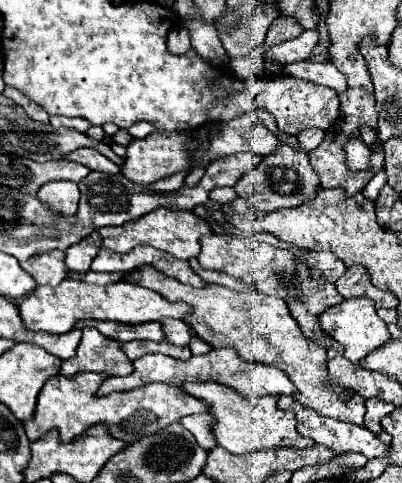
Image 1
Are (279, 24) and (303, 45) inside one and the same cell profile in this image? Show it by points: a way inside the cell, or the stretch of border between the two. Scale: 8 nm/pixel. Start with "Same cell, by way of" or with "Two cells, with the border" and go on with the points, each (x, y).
Two cells, with the border (270, 46), (278, 45), (279, 43), (283, 43), (283, 41), (288, 41), (289, 39), (294, 39), (302, 33), (302, 30)

